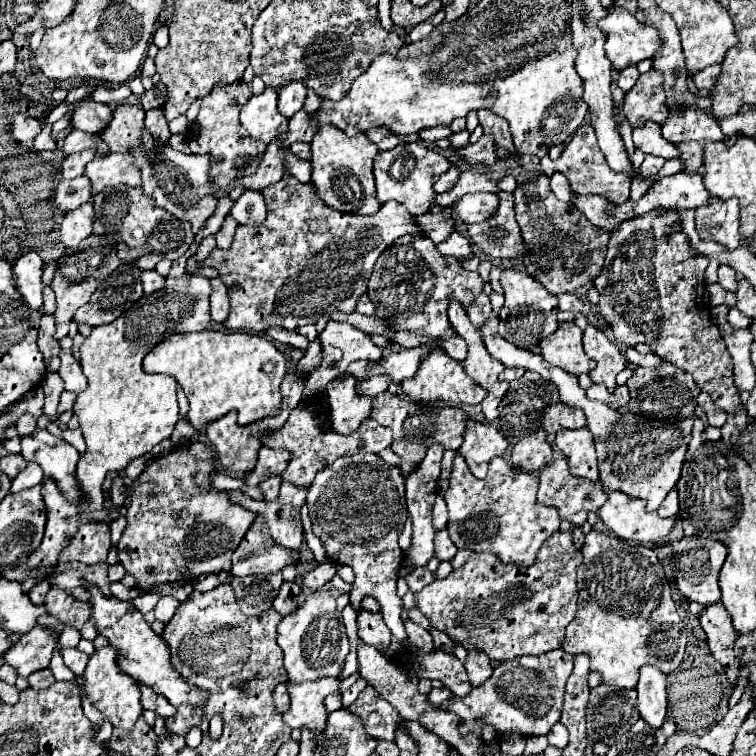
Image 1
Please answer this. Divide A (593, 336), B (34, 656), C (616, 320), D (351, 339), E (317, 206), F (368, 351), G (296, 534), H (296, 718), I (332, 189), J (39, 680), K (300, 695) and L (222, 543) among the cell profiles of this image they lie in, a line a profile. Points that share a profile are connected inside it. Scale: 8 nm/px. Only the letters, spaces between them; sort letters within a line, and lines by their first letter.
A
B
C
D F
E
G
H K
I
J
L

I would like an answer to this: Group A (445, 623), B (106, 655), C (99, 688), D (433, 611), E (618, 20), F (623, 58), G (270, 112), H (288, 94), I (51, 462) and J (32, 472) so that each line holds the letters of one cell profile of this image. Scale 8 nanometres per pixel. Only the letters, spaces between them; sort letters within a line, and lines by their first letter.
A D
B C
E F
G
H
I
J

